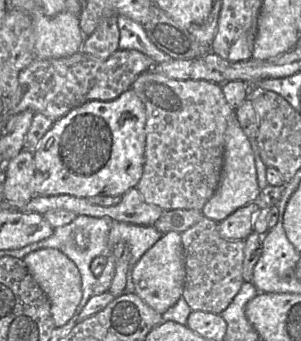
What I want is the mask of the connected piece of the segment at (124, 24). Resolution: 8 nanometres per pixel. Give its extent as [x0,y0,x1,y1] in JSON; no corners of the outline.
[118,16,172,64]

